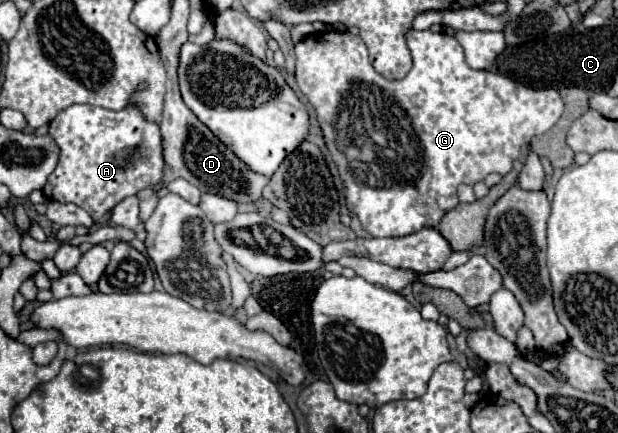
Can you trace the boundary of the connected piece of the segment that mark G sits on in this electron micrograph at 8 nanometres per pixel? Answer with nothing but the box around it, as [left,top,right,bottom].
[296,30,564,238]

